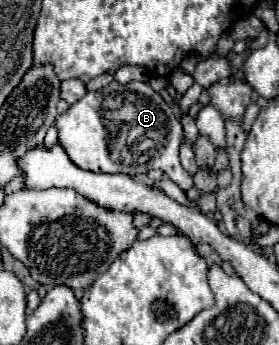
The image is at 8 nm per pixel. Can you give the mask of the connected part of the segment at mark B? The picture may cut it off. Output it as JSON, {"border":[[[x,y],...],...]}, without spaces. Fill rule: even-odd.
{"border":[[[112,81],[108,87],[86,93],[80,101],[70,105],[66,113],[62,113],[56,119],[58,129],[58,143],[64,147],[68,157],[74,165],[86,171],[98,171],[98,173],[124,173],[124,175],[140,175],[148,173],[150,169],[162,169],[182,191],[190,191],[194,185],[194,177],[186,173],[178,159],[178,149],[182,145],[182,125],[176,119],[172,107],[148,85],[140,81],[132,81],[126,85],[120,85]]]}

